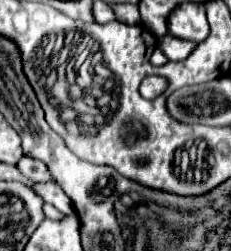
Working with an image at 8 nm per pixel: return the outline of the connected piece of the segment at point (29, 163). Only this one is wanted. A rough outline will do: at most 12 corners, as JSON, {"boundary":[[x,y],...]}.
{"boundary":[[23,156],[17,167],[33,182],[52,181],[40,160]]}

